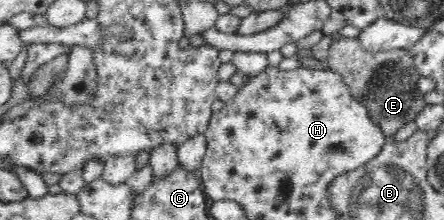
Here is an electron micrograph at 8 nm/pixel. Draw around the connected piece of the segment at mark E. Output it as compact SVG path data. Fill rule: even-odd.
M340 35L333 39L326 61L326 69L341 75L342 81L351 89L353 98L369 110L369 115L385 136L394 135L400 127L414 121L425 106L423 93L416 88L422 75L415 71L405 49L374 53L367 51L356 37Z

